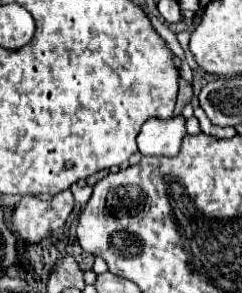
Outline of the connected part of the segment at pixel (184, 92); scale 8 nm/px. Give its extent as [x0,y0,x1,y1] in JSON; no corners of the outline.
[175,78,193,116]

